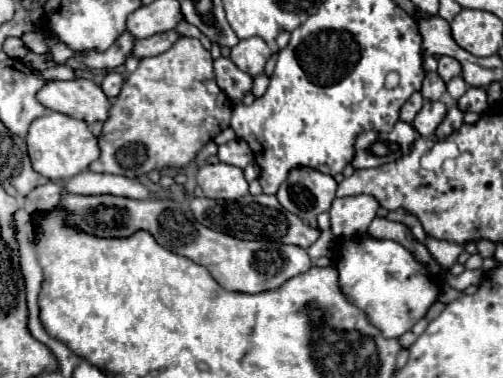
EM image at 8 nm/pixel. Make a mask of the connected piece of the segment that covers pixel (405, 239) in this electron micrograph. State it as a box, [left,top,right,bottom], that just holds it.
[369,217,439,273]

